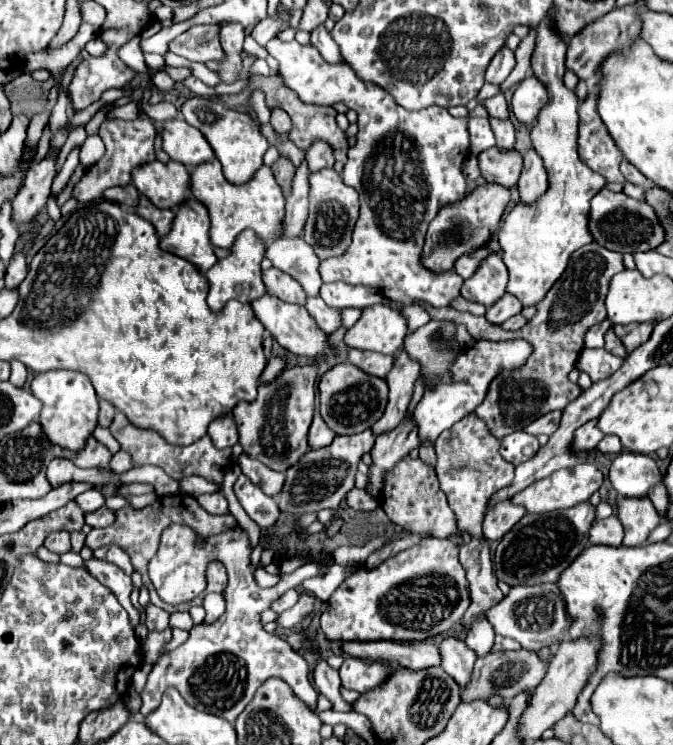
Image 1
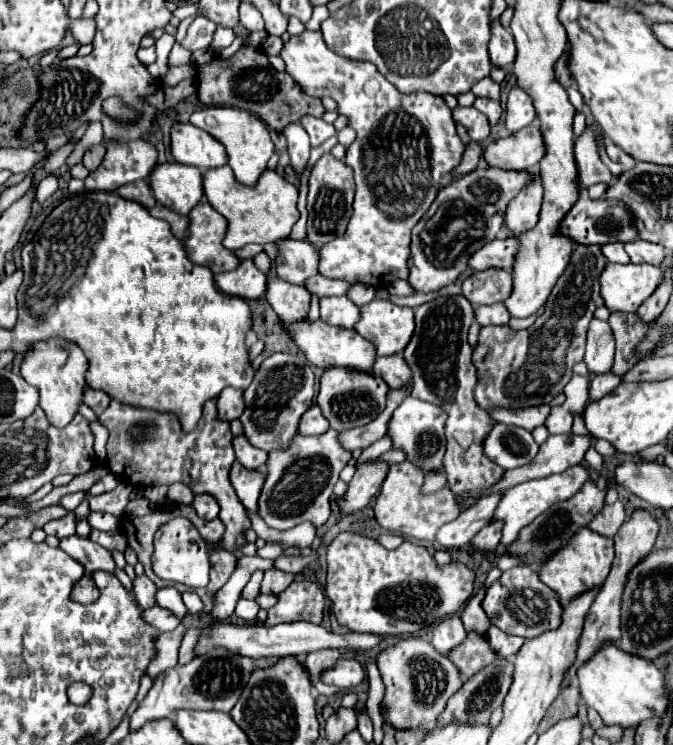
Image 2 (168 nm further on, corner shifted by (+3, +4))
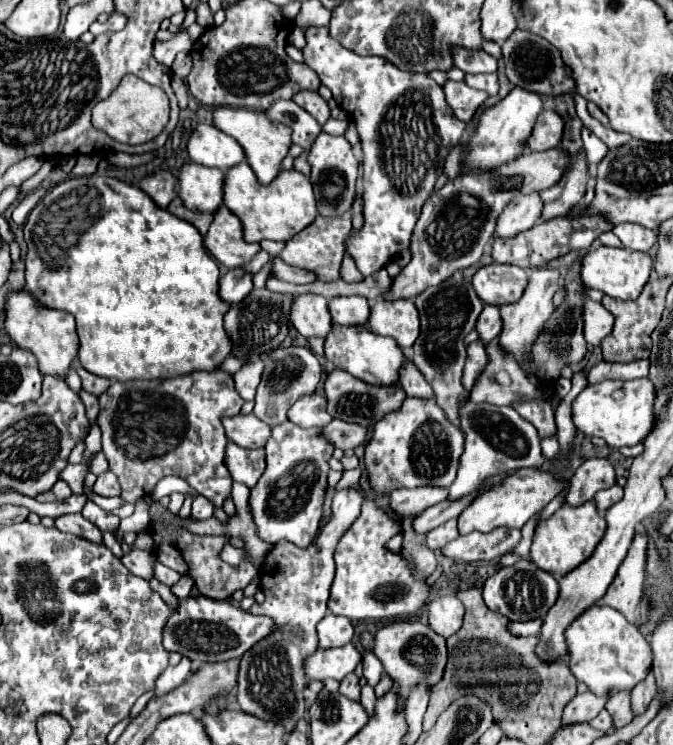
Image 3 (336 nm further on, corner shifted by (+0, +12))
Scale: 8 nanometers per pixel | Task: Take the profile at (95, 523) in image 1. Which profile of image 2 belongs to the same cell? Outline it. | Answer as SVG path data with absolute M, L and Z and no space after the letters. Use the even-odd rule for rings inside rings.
M121 482L115 490L99 494L99 496L91 496L89 498L89 506L91 510L97 512L109 512L113 516L121 516L127 502L129 502L129 494L133 492L133 486L127 482Z

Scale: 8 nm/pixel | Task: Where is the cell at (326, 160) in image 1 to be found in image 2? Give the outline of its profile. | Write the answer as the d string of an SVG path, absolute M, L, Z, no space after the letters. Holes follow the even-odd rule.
M303 116L303 120L299 120L299 122L301 122L301 126L307 130L307 134L311 136L311 146L319 146L319 144L323 144L329 136L335 134L333 124L327 124L325 120L315 118L315 116Z

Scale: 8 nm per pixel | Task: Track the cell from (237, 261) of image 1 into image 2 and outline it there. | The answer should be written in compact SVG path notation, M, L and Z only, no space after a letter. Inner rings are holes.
M243 260L233 272L223 272L215 276L215 282L221 292L229 296L239 296L245 300L257 300L265 292L265 274L261 274L253 260Z

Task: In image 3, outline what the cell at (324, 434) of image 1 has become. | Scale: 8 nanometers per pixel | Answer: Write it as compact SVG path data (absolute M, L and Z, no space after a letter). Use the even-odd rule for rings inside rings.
M322 394L302 396L302 400L290 408L288 418L300 428L322 428L332 422L332 416L326 412L326 398Z

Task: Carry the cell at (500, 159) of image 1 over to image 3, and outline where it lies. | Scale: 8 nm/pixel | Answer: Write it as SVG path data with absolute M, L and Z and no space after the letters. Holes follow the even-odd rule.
M544 110L544 112L540 112L540 116L534 124L534 130L528 136L524 146L530 152L542 152L542 150L556 148L560 144L562 130L564 130L562 118L552 110Z

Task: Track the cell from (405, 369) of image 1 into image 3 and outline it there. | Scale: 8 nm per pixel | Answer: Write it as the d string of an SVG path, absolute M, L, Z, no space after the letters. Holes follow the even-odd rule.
M332 420L330 426L324 428L324 432L326 432L326 436L330 436L330 440L334 440L336 448L340 448L340 450L354 450L368 440L366 426L350 424L350 422L342 422L342 420Z

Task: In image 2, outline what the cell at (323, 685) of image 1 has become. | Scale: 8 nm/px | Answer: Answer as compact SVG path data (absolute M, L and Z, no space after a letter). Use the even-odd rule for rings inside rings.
M327 648L327 650L319 650L319 652L311 652L305 656L305 666L309 670L309 674L313 678L319 678L321 672L325 668L329 668L331 664L335 664L341 658L341 652L335 648Z

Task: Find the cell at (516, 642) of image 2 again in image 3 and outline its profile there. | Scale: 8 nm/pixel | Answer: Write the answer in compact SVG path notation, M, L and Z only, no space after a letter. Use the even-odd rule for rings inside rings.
M532 620L532 622L508 622L508 632L514 636L532 636L538 634L542 626L542 620Z

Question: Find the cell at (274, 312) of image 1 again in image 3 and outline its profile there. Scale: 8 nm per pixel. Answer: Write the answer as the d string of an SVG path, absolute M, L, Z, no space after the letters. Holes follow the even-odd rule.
M332 324L332 330L328 332L324 340L324 356L336 366L352 374L354 378L360 378L368 384L378 386L390 386L398 380L398 368L402 362L406 362L406 356L402 350L390 340L388 336L380 336L368 330L368 326L340 326Z

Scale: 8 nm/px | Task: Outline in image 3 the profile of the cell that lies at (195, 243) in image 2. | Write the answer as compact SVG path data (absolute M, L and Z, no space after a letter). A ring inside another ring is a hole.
M220 204L214 212L210 230L204 236L204 246L226 268L248 264L260 250L258 244L244 242L240 220L224 204Z

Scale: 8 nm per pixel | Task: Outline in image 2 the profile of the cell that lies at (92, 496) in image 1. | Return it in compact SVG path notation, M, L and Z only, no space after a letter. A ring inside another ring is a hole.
M75 492L75 494L65 494L61 500L59 500L59 504L63 506L63 508L67 508L67 510L75 510L79 504L81 504L81 500L85 498L85 492Z

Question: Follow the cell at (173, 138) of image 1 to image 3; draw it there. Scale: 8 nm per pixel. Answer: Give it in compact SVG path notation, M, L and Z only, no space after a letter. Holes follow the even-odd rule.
M198 124L188 136L186 148L192 162L220 168L222 172L244 162L244 152L240 144L212 124Z

